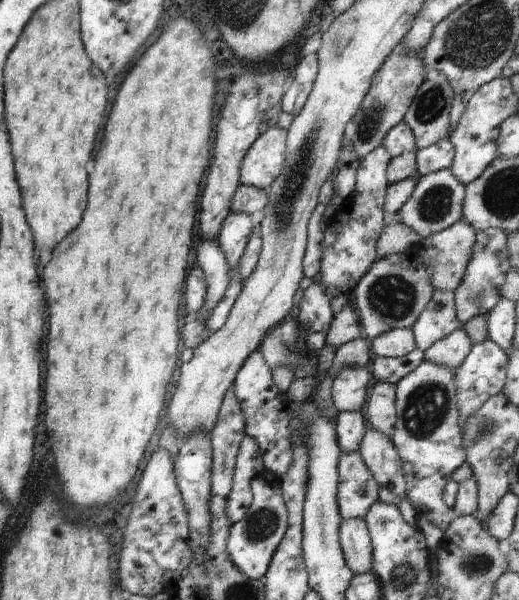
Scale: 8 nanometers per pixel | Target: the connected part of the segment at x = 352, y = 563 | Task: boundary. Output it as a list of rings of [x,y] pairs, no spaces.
[[[342,519],[339,542],[346,565],[354,575],[372,572],[373,549],[367,523],[363,519]]]

